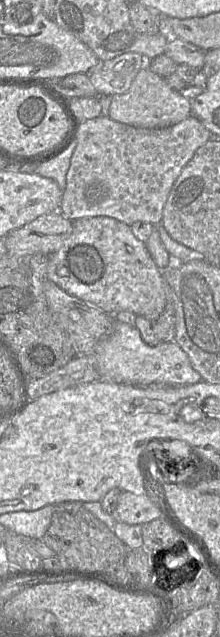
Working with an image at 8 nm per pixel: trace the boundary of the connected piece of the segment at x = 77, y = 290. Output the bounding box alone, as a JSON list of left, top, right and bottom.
[47,217,171,320]

